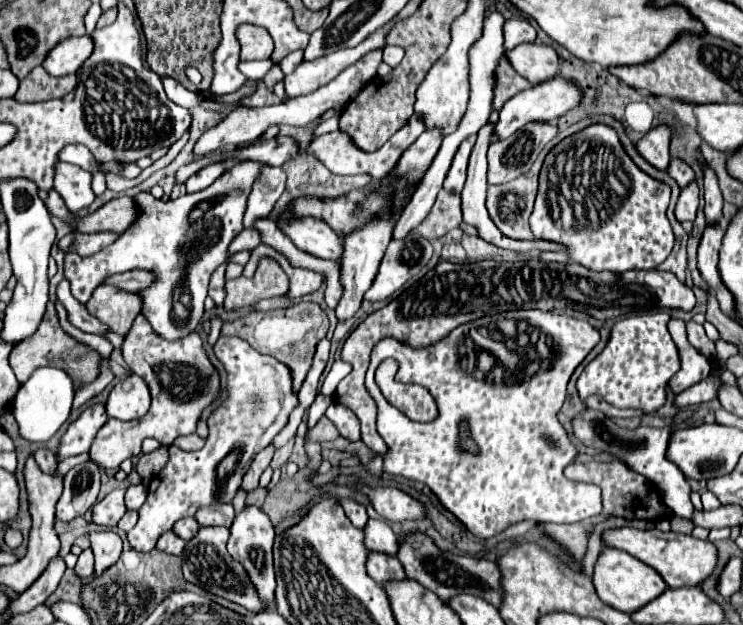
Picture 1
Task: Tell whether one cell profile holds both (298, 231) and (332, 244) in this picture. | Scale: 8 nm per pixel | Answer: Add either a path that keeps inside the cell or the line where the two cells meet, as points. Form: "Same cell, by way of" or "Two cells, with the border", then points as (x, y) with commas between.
Same cell, by way of (315, 236)

